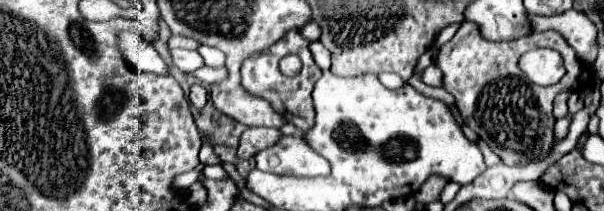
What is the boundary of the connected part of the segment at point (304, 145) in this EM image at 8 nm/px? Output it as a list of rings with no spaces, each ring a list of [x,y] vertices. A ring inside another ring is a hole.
[[[282,136],[274,146],[260,150],[254,158],[258,170],[272,174],[308,178],[330,174],[330,162],[316,154],[304,136]]]

